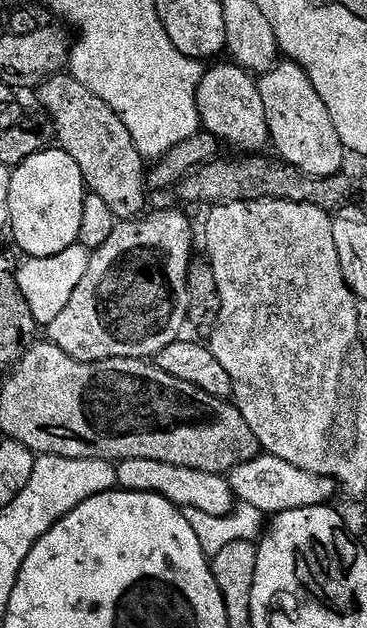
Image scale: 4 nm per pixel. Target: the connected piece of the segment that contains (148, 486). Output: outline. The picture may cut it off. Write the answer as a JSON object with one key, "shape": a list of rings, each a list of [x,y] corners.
{"shape":[[[128,459],[117,462],[117,466],[117,488],[133,493],[155,493],[183,511],[195,509],[205,511],[208,515],[228,515],[236,508],[234,492],[223,474],[192,471],[188,467],[172,467],[172,463],[156,463],[156,459]]]}

